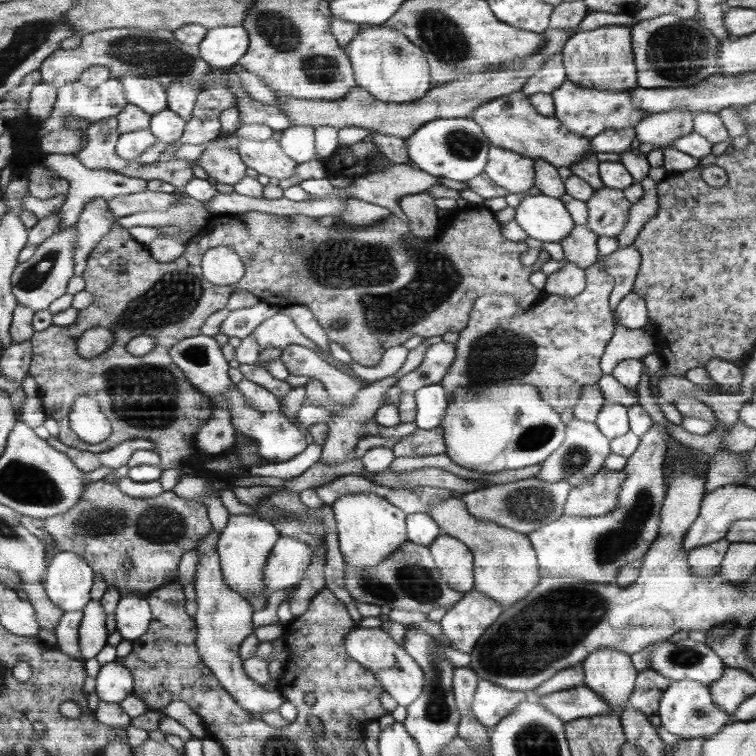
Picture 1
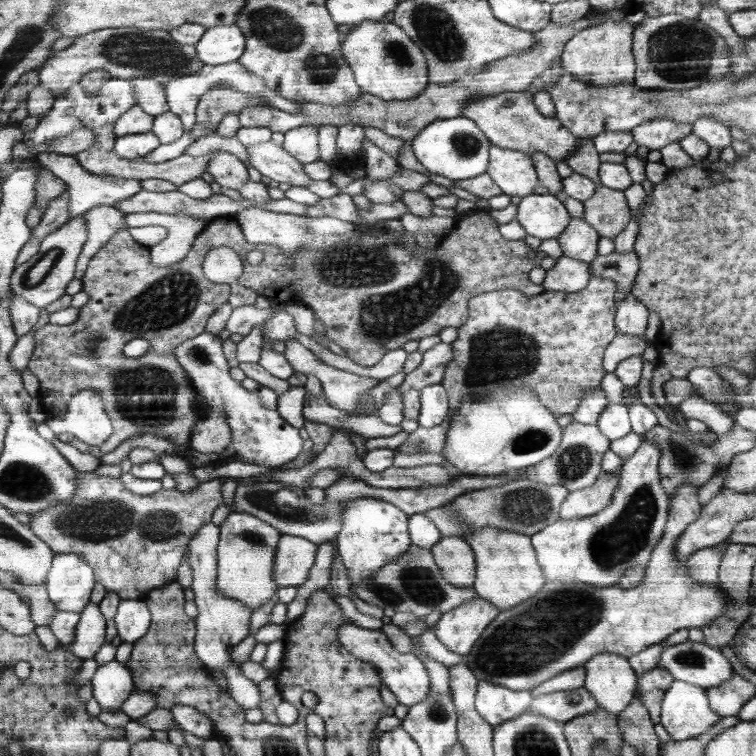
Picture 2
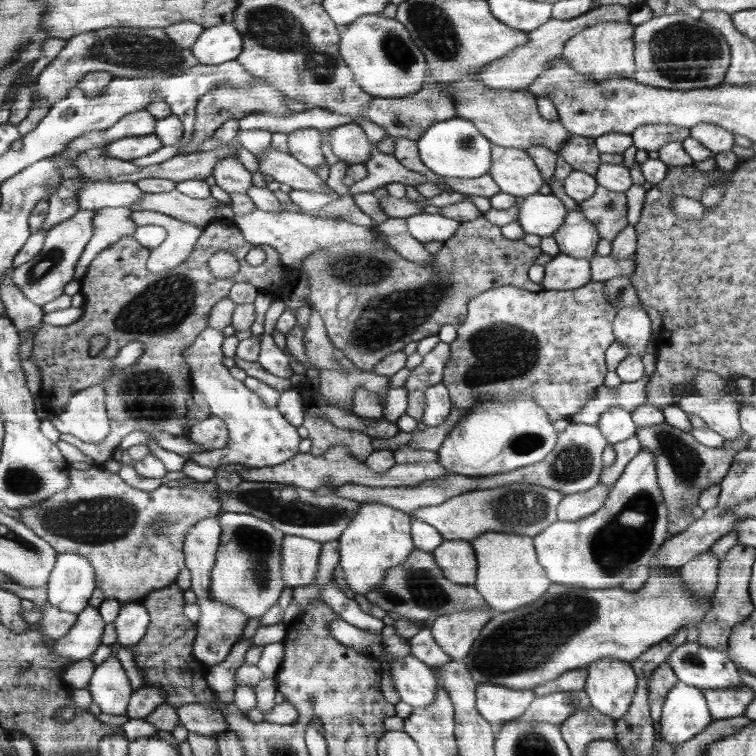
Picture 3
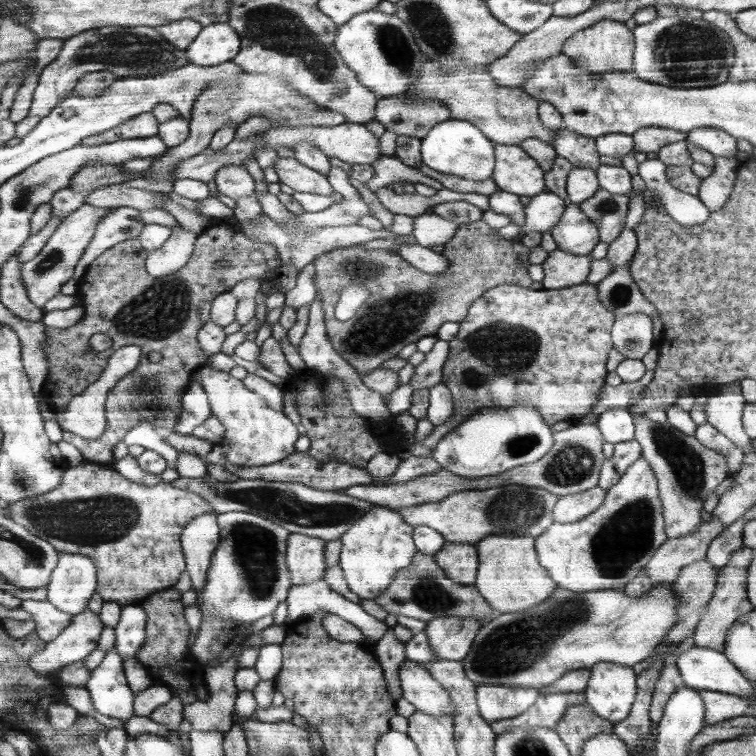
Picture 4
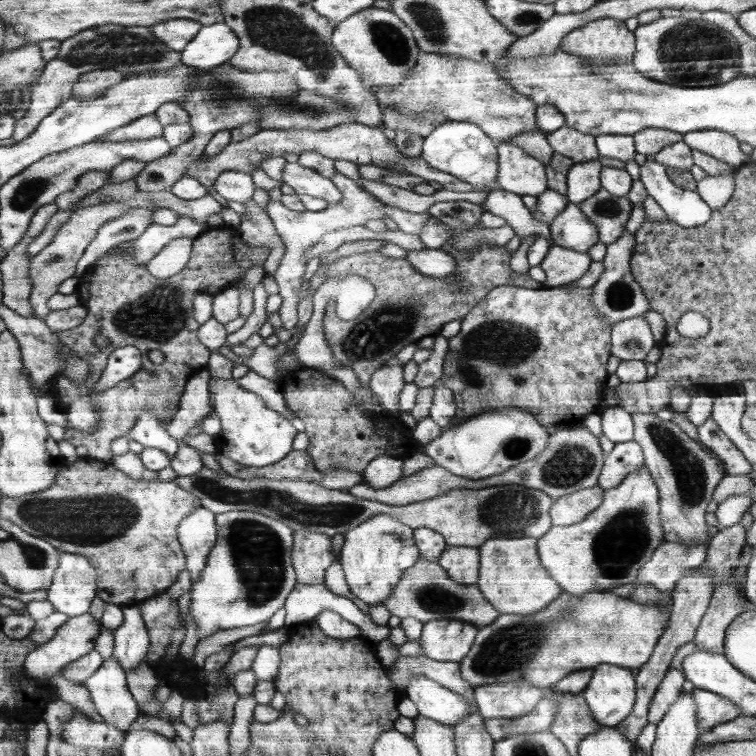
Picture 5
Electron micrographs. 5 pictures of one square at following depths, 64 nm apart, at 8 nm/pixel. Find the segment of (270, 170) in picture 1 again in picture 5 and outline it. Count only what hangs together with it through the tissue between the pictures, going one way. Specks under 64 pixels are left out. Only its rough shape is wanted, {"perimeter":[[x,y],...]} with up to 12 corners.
{"perimeter":[[296,162],[284,164],[281,180],[298,195],[343,200],[332,179]]}

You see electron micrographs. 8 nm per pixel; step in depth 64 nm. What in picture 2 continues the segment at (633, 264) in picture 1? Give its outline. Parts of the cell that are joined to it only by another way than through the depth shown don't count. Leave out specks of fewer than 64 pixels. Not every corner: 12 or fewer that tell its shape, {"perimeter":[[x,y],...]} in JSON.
{"perimeter":[[638,254],[596,255],[591,270],[616,283],[615,302],[628,294]]}

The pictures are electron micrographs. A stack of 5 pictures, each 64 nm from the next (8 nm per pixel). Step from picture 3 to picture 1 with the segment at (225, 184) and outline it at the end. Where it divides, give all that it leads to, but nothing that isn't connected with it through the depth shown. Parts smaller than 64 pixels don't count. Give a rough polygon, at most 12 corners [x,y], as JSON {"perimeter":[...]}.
{"perimeter":[[224,132],[196,160],[222,184],[238,184],[247,166]]}

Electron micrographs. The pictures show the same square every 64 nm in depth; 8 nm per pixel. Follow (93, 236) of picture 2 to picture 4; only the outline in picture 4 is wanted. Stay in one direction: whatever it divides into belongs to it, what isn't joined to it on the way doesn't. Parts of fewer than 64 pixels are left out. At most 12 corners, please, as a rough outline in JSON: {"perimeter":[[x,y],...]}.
{"perimeter":[[115,208],[106,216],[75,273],[94,262],[121,242],[140,238],[142,211]]}

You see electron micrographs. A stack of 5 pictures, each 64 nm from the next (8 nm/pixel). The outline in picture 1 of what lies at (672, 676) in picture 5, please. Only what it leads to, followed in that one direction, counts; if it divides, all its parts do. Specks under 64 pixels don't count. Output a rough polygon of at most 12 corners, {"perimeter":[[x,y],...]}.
{"perimeter":[[658,671],[638,672],[627,706],[642,711],[656,730],[659,703],[672,681]]}

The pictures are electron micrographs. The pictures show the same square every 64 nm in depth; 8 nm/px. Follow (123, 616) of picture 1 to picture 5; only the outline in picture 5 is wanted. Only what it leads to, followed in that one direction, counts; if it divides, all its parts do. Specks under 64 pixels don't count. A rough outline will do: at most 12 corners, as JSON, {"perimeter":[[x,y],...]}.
{"perimeter":[[125,606],[115,631],[115,656],[126,672],[138,670],[152,650],[139,606]]}

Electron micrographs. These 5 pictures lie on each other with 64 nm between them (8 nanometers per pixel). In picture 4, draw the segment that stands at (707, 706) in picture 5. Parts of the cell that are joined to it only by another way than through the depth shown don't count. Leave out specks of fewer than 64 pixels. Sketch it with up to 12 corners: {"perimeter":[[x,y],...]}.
{"perimeter":[[698,691],[704,702],[704,725],[742,716],[746,696]]}

